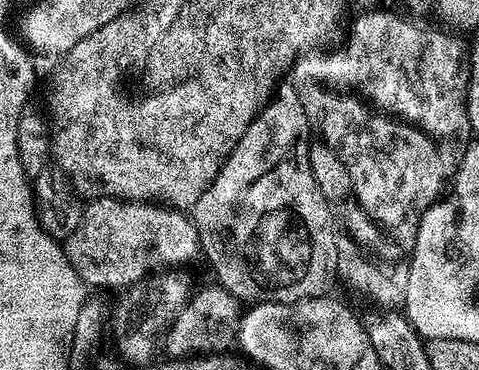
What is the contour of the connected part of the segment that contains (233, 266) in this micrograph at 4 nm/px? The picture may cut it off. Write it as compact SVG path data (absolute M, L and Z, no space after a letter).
M293 84L285 85L278 85L273 97L257 113L255 120L247 128L247 132L243 132L239 144L235 144L231 156L225 161L223 168L215 176L215 180L209 186L207 192L203 192L203 196L199 196L199 200L191 207L191 217L197 225L197 233L200 236L203 256L213 265L213 270L217 273L216 281L225 287L226 290L229 290L235 298L240 299L245 304L256 304L259 302L298 302L299 300L307 300L308 298L322 297L328 291L325 289L329 286L331 263L335 258L333 218L329 215L331 206L319 192L319 188L315 184L315 176L311 176L311 164L309 163L311 129L307 116L303 112L299 96L296 94L295 86Z

